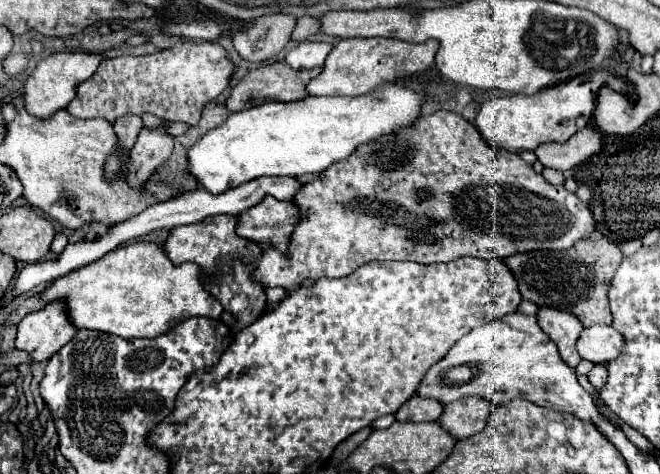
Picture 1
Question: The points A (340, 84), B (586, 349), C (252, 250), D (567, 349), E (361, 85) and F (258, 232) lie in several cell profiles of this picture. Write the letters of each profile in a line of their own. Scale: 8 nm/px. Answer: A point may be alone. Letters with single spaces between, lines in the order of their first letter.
A E
B
C
D
F

